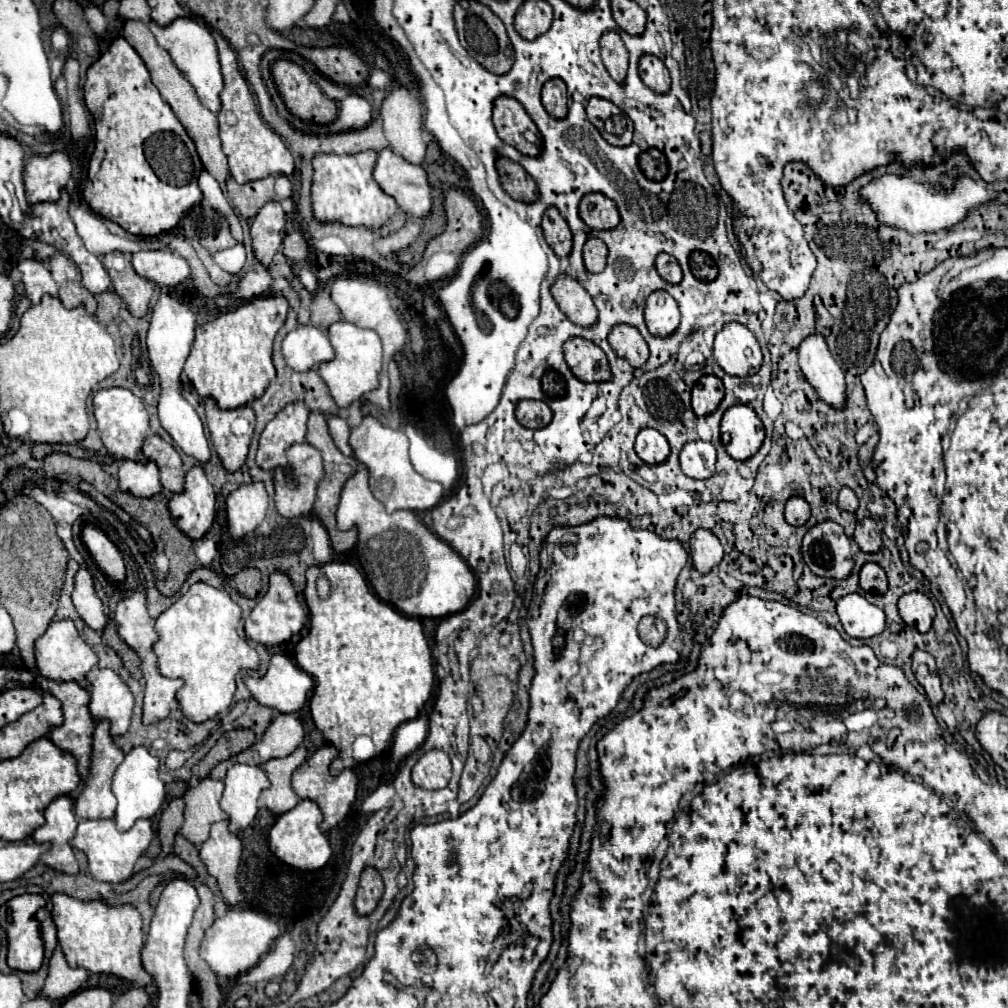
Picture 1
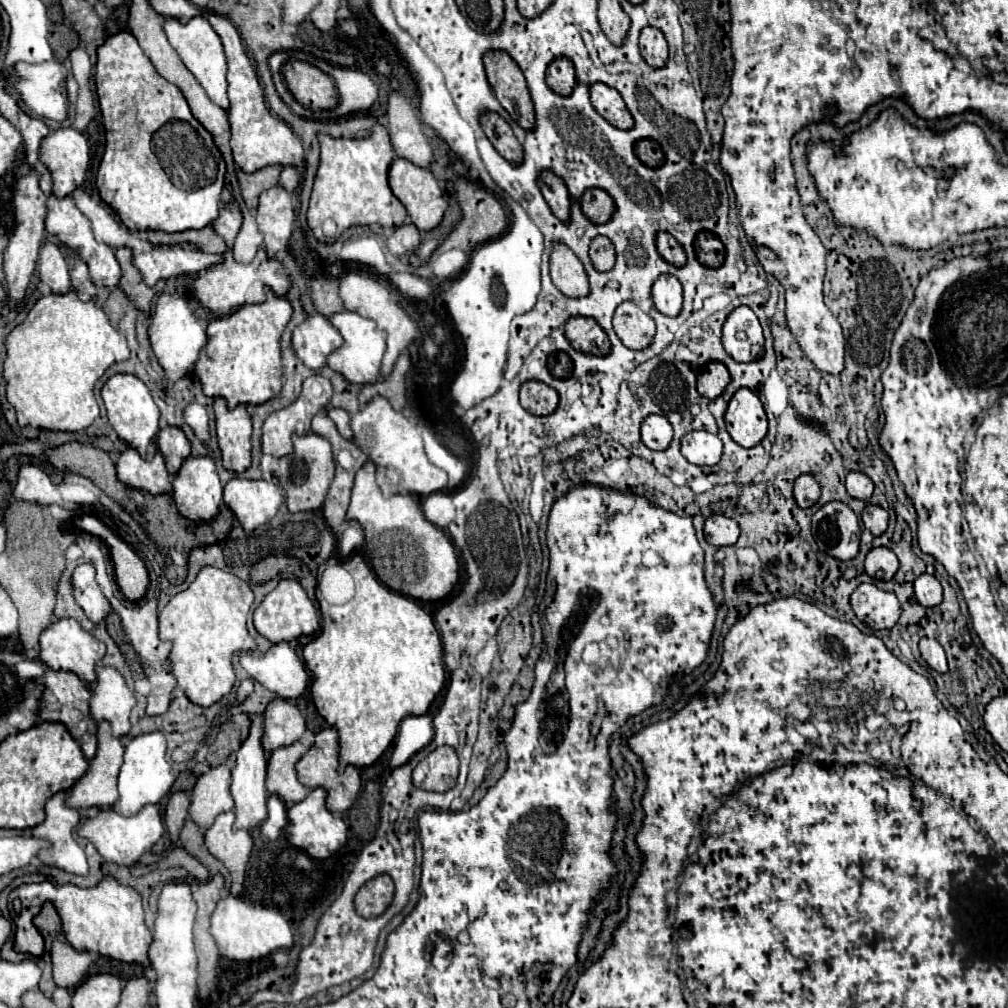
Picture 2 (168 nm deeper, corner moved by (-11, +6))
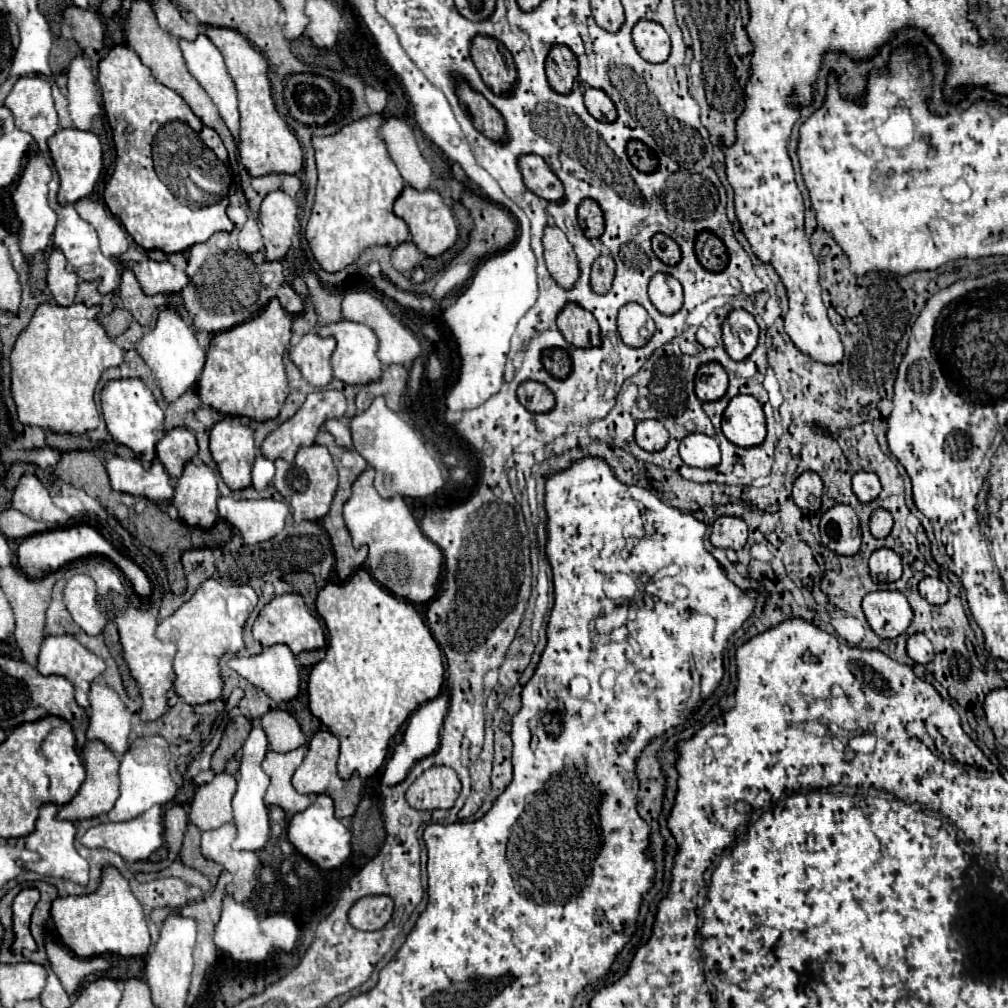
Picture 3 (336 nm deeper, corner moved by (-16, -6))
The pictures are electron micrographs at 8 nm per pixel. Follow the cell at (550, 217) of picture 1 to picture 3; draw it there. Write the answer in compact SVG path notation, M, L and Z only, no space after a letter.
M536 154L520 158L520 170L528 190L548 200L550 204L560 204L564 200L564 186L550 170L550 166Z

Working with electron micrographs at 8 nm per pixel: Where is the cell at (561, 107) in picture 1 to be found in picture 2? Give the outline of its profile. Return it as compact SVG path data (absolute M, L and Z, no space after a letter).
M555 58L549 66L547 66L547 86L561 94L561 96L569 96L573 86L575 86L575 68L573 62L569 58Z

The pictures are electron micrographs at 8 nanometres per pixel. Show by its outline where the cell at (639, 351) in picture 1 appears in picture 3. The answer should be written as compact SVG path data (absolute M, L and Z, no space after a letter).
M626 304L618 312L618 334L626 346L642 348L654 334L654 322L640 304Z

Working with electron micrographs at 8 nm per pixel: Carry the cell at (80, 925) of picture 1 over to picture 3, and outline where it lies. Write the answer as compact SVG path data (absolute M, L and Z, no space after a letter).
M106 868L102 874L102 882L96 892L86 894L86 896L66 896L66 898L56 898L52 902L52 920L54 926L62 938L62 942L80 958L90 958L90 956L100 956L100 954L118 954L122 958L142 958L148 954L150 948L150 934L148 934L148 924L144 918L144 910L138 902L138 898L132 894L128 880L116 870L116 868Z

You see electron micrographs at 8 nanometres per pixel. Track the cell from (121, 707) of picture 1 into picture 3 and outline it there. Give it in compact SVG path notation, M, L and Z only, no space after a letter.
M94 682L90 690L90 726L88 740L102 740L114 754L126 752L132 712L126 710L120 696L102 682Z

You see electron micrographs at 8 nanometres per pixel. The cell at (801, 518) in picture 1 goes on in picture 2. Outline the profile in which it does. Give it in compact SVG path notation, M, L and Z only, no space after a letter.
M801 474L795 480L795 500L801 508L811 508L821 496L821 488L813 474Z

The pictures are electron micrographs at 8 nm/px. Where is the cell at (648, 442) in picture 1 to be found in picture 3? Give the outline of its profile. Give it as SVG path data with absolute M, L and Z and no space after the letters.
M642 420L636 424L636 444L646 452L660 452L668 446L670 434L658 420Z

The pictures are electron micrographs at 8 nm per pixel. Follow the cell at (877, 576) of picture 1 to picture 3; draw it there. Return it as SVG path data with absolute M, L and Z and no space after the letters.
M880 548L870 556L870 576L874 582L896 582L902 576L902 562L894 550Z

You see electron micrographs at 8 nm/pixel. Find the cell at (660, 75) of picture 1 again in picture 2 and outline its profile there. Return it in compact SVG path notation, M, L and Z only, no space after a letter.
M645 26L639 34L639 50L647 64L661 68L667 62L667 40L659 28Z

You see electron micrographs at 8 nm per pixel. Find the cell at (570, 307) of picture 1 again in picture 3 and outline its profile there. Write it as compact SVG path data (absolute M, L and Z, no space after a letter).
M548 226L544 230L544 260L550 276L558 282L558 286L572 290L580 276L578 258L566 234L556 226Z

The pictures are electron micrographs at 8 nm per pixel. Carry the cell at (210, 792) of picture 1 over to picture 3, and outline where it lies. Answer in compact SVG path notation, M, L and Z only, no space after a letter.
M228 772L216 774L212 782L200 786L190 806L190 822L202 832L216 830L232 822L232 798L236 794L236 778Z

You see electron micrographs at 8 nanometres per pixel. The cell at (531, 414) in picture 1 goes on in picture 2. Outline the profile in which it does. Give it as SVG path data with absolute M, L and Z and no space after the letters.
M537 380L523 382L519 390L519 398L521 398L521 406L537 416L551 414L559 404L559 394L545 382L537 382Z

